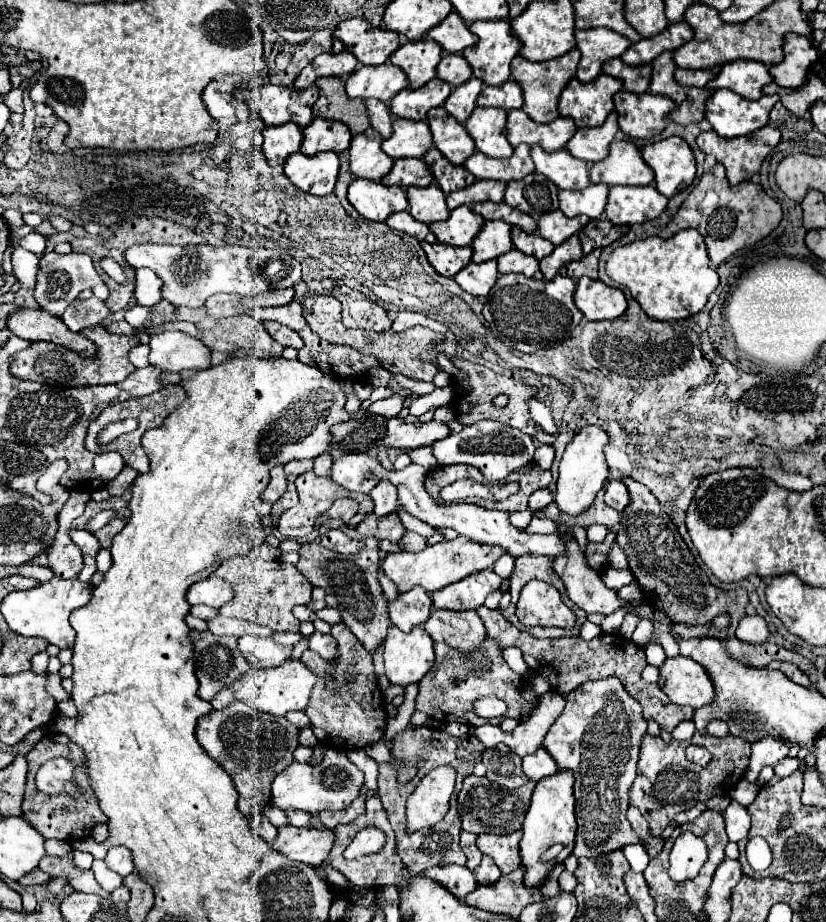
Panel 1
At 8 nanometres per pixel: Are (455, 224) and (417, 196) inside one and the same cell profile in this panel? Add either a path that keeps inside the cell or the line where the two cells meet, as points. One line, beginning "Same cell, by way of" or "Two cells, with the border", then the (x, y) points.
Two cells, with the border (430, 226), (432, 223), (445, 221), (450, 216), (451, 210)

